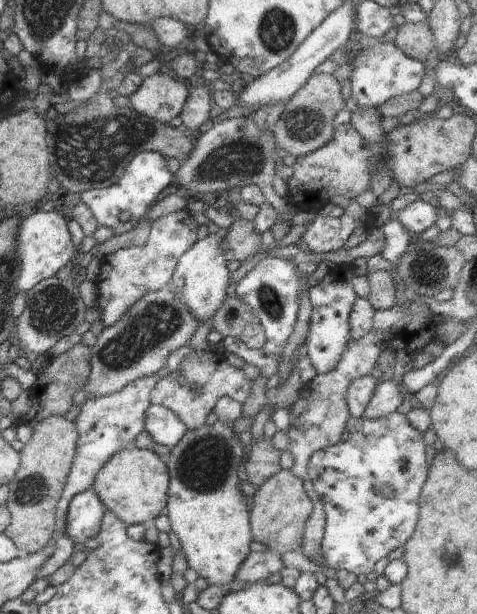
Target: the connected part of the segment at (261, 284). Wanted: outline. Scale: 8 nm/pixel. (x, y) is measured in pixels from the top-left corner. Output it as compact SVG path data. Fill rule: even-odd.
M268 256L260 261L250 272L248 272L236 286L231 289L246 306L251 308L253 315L260 321L265 330L266 344L259 349L251 349L244 342L227 336L223 338L223 345L226 354L236 354L248 364L253 364L260 368L260 375L269 379L274 376L279 366L280 352L284 350L294 324L296 324L296 313L299 308L299 294L301 288L299 285L300 270L304 266L296 266L291 261L277 259L275 256Z

